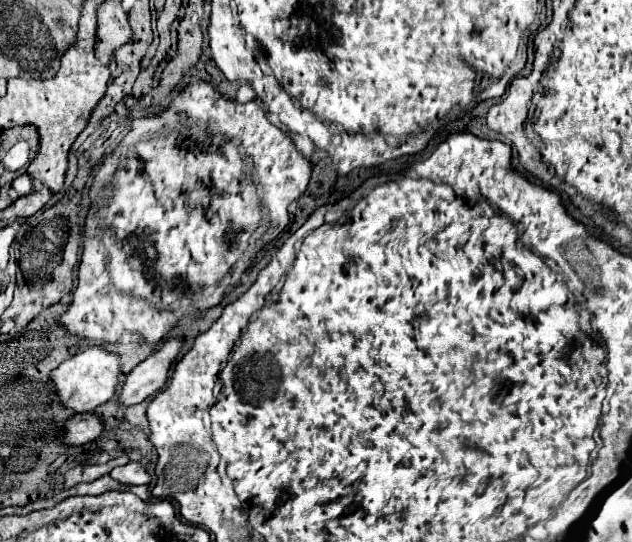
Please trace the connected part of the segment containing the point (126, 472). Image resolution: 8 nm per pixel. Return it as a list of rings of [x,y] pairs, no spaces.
[[[128,463],[128,465],[116,467],[116,469],[112,469],[110,477],[120,483],[126,483],[126,485],[150,485],[150,475],[148,475],[146,467],[140,463]]]

